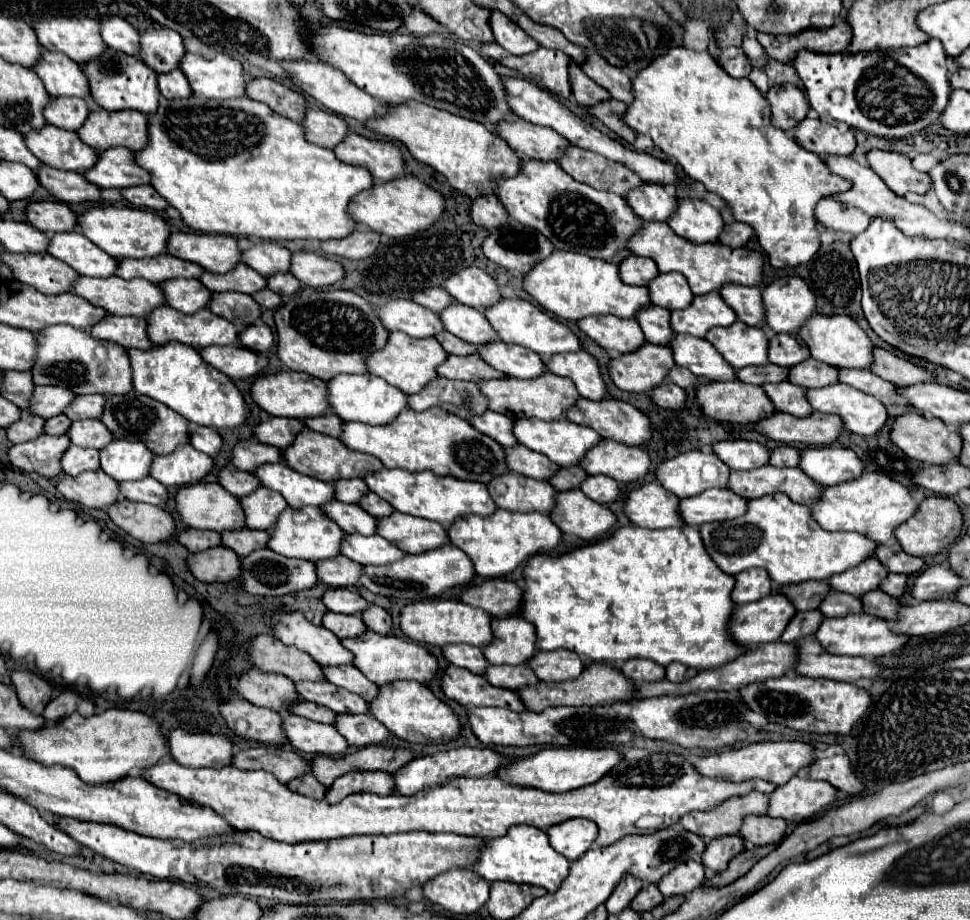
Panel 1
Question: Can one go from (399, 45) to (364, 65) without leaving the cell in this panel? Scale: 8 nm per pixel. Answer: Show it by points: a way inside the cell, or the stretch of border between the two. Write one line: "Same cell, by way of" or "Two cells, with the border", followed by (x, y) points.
Same cell, by way of (382, 57)

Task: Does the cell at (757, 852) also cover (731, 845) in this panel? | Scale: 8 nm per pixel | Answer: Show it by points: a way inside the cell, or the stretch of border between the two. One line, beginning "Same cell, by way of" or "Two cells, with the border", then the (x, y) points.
Two cells, with the border (717, 872), (725, 872), (729, 863), (737, 855), (746, 851), (747, 845)

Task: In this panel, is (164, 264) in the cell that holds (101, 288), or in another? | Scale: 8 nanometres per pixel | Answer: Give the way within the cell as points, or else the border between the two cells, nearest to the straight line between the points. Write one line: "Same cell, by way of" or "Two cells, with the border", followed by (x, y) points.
Two cells, with the border (116, 276), (122, 277), (126, 280), (140, 278), (147, 279), (147, 281), (150, 281), (155, 285), (161, 286)

